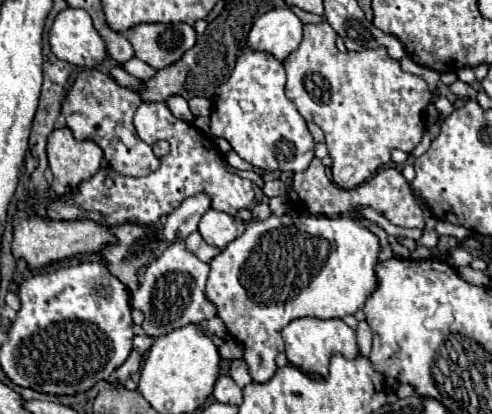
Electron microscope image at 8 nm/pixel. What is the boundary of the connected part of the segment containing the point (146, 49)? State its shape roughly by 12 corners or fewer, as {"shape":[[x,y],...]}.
{"shape":[[142,23],[124,35],[156,71],[196,43],[188,23]]}

